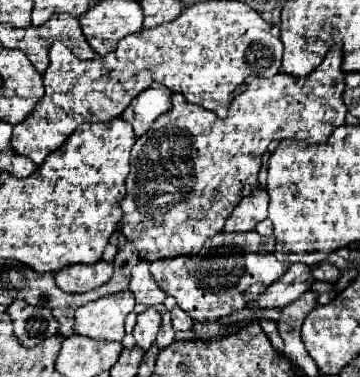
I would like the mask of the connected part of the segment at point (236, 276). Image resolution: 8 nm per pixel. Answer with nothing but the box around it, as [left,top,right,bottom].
[151,232,289,340]

